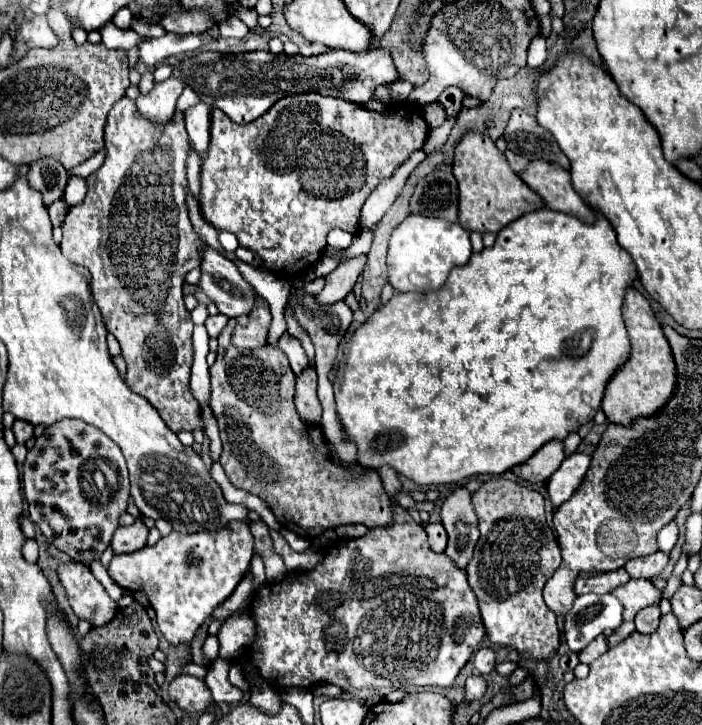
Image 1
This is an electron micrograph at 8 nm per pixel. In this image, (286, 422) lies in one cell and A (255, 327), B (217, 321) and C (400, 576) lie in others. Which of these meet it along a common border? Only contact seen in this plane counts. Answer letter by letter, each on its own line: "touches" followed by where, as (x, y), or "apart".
A: touches (238, 347)
B: touches (223, 328)
C: touches (388, 498)

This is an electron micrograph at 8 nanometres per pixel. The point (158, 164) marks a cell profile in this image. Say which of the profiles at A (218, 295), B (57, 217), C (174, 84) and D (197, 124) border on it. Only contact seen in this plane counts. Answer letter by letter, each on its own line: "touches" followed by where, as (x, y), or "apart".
A: touches (200, 254)
B: touches (65, 216)
C: touches (152, 119)
D: touches (187, 130)

